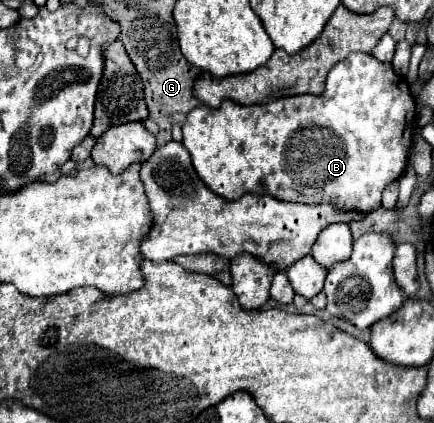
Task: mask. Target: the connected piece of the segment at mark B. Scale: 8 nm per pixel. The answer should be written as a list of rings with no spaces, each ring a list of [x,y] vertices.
[[[354,52],[330,70],[328,80],[326,80],[326,90],[320,96],[310,96],[310,94],[288,96],[288,98],[272,100],[270,104],[256,104],[256,106],[240,106],[240,104],[234,104],[232,100],[224,100],[224,104],[216,110],[202,104],[188,112],[182,130],[184,130],[184,146],[192,156],[192,164],[198,176],[204,180],[204,184],[208,184],[208,188],[212,188],[212,192],[216,192],[218,196],[224,196],[226,200],[238,200],[246,192],[264,192],[270,196],[278,196],[278,200],[284,200],[284,202],[304,202],[304,204],[326,202],[326,204],[336,204],[338,208],[350,206],[350,208],[360,208],[362,212],[374,212],[380,208],[380,196],[384,188],[404,172],[410,146],[412,146],[412,114],[414,112],[416,112],[416,102],[408,92],[408,82],[394,72],[392,64],[380,62],[372,54]]]

